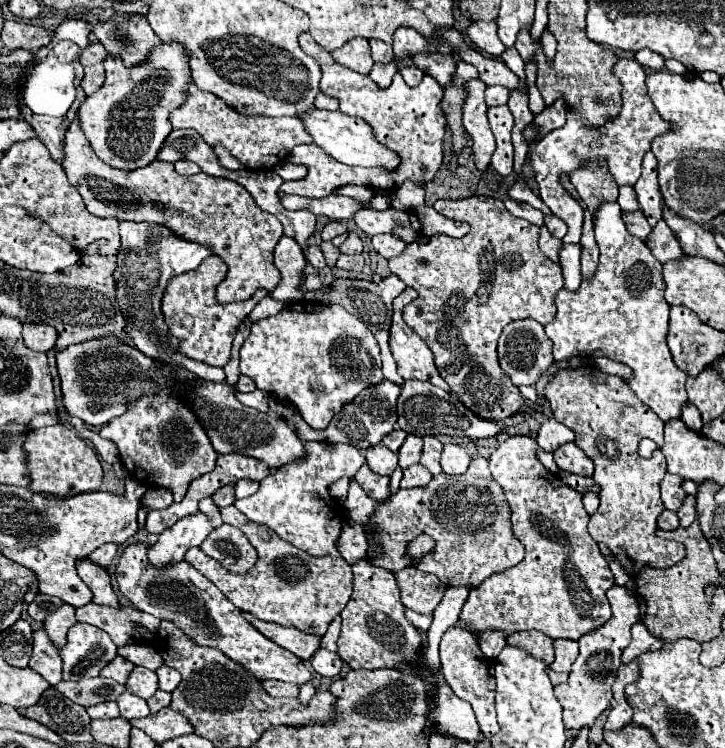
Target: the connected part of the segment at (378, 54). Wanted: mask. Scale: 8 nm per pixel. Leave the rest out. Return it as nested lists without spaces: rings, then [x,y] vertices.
[[[370,40],[370,48],[372,48],[374,62],[392,62],[394,60],[392,46],[384,44],[382,40]]]

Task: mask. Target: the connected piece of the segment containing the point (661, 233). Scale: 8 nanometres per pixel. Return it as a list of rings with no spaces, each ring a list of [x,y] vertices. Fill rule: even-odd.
[[[660,220],[652,232],[648,234],[648,238],[644,240],[644,244],[650,248],[650,252],[664,264],[672,258],[680,258],[682,256],[682,248],[674,236],[674,232],[668,228],[668,224],[664,220]]]

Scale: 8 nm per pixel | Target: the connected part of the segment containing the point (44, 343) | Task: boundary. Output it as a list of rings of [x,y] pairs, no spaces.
[[[24,324],[24,344],[36,352],[48,352],[56,344],[58,332],[46,324]]]

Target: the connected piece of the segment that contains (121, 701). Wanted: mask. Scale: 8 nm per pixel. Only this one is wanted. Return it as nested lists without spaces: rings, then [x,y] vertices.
[[[126,690],[116,702],[118,702],[118,706],[120,706],[120,716],[124,716],[124,718],[128,718],[128,720],[144,718],[144,716],[150,714],[148,704],[146,704],[142,698],[130,694],[128,690]]]

